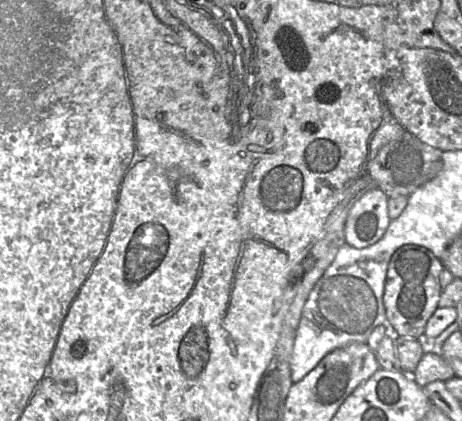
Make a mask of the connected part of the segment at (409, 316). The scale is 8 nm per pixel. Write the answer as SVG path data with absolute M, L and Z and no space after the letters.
M405 244L393 253L388 264L383 294L386 324L392 334L416 339L424 334L428 320L439 307L439 277L443 268L442 261L420 245Z

